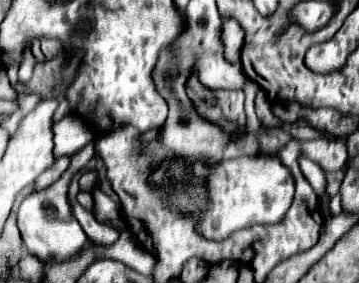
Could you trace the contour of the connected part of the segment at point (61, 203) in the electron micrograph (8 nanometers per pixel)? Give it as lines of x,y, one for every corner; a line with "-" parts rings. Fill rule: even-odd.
93,143
85,145
81,151
77,151
71,157
71,165
67,167
67,171
55,181
51,183
47,189
43,191
35,191
31,193
19,207
19,215
17,215
17,225
23,237
23,243
27,247
27,251
43,261
51,261
51,263
63,263
69,259
75,259
87,245
89,245
89,237
85,235
85,231
81,229
79,221
73,217
73,209
69,203
69,183
73,179
73,175
89,163
89,159
95,155

